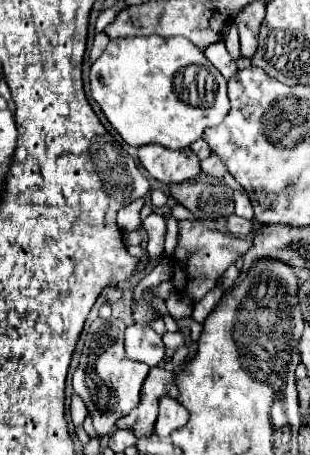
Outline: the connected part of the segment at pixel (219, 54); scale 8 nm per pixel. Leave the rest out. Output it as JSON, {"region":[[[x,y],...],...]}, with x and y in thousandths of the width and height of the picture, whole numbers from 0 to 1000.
{"region":[[[694,92],[694,97],[681,97],[681,101],[668,101],[668,110],[661,110],[661,123],[668,123],[668,132],[681,136],[681,141],[694,141],[694,149],[739,176],[752,163],[765,163],[765,141],[745,132],[745,123],[739,123],[739,114],[732,114],[732,105],[726,105],[726,97],[719,92]]]}

